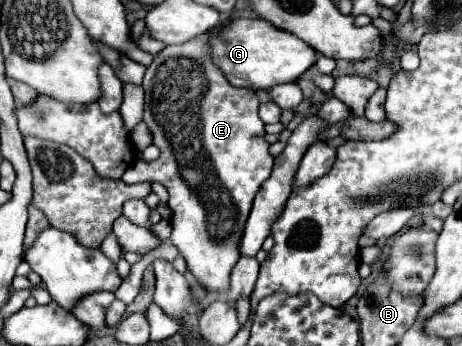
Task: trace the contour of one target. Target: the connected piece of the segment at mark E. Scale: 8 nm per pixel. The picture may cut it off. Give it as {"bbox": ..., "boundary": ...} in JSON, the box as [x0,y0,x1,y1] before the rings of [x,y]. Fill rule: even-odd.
{"bbox":[121,38,273,294],"boundary":[[[195,38],[179,46],[167,46],[155,56],[151,68],[147,68],[143,78],[145,90],[145,114],[143,122],[153,132],[153,144],[161,150],[161,156],[153,162],[135,162],[121,176],[125,182],[159,182],[169,192],[171,208],[171,242],[177,246],[179,254],[187,262],[187,270],[195,282],[205,292],[227,294],[229,274],[237,264],[241,252],[239,242],[243,238],[245,222],[251,212],[251,202],[265,178],[269,178],[273,168],[273,156],[269,152],[269,142],[265,140],[265,128],[257,114],[259,98],[249,88],[231,86],[225,76],[217,70],[209,56],[205,54],[207,40]]]}

